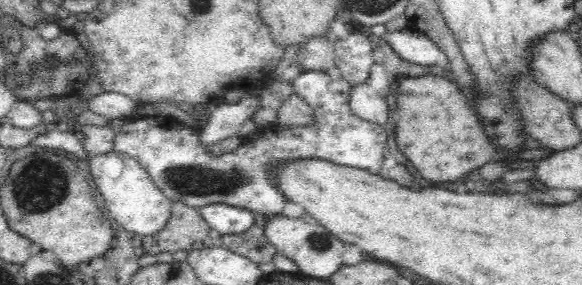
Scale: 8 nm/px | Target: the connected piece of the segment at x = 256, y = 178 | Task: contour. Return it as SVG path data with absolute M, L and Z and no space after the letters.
M303 71L291 80L291 85L294 93L301 96L313 108L314 120L310 125L281 126L277 123L267 128L257 129L254 132L255 135L244 138L241 145L233 151L214 156L201 144L199 129L196 127L186 126L172 116L137 116L119 127L113 149L132 157L141 167L144 167L157 188L173 202L181 201L196 209L207 204L227 204L252 211L256 215L267 213L269 217L279 216L283 211L283 205L287 203L285 194L277 188L269 172L279 165L291 163L295 159L321 159L378 174L383 165L383 151L387 147L385 127L365 121L353 113L349 106L352 85L343 77L334 81L324 71Z

